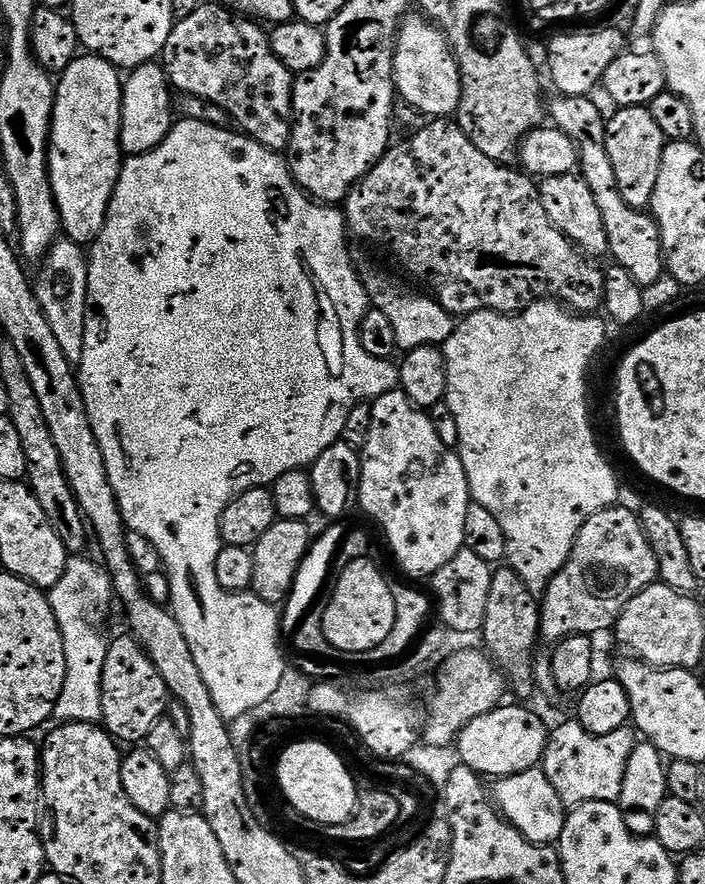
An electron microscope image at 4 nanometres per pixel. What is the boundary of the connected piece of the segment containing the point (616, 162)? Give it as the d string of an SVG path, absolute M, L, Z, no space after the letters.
M619 107L607 117L606 154L610 154L610 166L614 166L622 198L634 209L644 210L651 205L665 143L662 129L647 107Z

